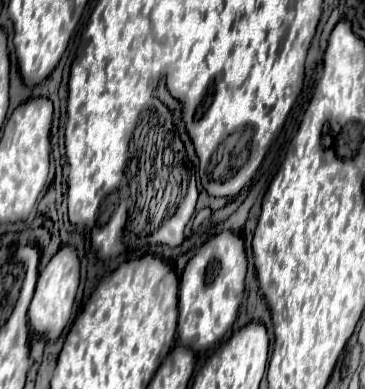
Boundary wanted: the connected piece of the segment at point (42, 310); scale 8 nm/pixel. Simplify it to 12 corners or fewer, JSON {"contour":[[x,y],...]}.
{"contour":[[61,247],[41,271],[29,327],[57,341],[79,287],[79,257]]}

